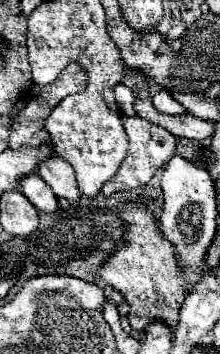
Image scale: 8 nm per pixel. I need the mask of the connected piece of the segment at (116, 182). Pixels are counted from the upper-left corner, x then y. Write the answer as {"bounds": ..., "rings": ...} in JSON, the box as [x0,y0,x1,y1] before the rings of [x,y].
{"bounds":[102,116,176,196],"rings":[[[122,116],[122,126],[124,126],[124,132],[128,136],[128,144],[130,146],[128,146],[126,158],[120,164],[118,172],[104,184],[104,188],[102,188],[104,196],[112,196],[116,192],[126,192],[126,190],[134,190],[134,188],[146,186],[150,182],[150,178],[154,176],[154,172],[158,168],[162,168],[176,154],[174,136],[168,130],[164,130],[164,128],[144,120],[140,116]]]}

